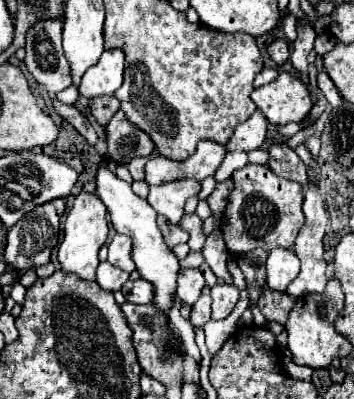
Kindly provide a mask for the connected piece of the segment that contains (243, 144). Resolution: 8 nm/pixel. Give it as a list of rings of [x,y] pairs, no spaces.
[[[256,110],[248,122],[242,122],[240,126],[234,128],[232,138],[224,144],[226,152],[232,152],[232,150],[250,152],[260,148],[266,138],[266,128],[268,128],[268,122],[264,122],[264,116],[260,116]]]

